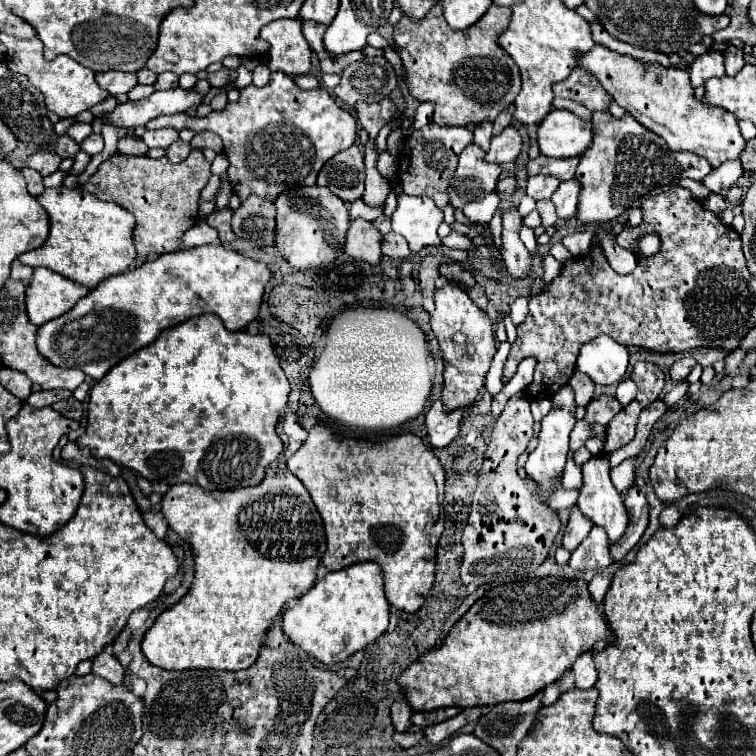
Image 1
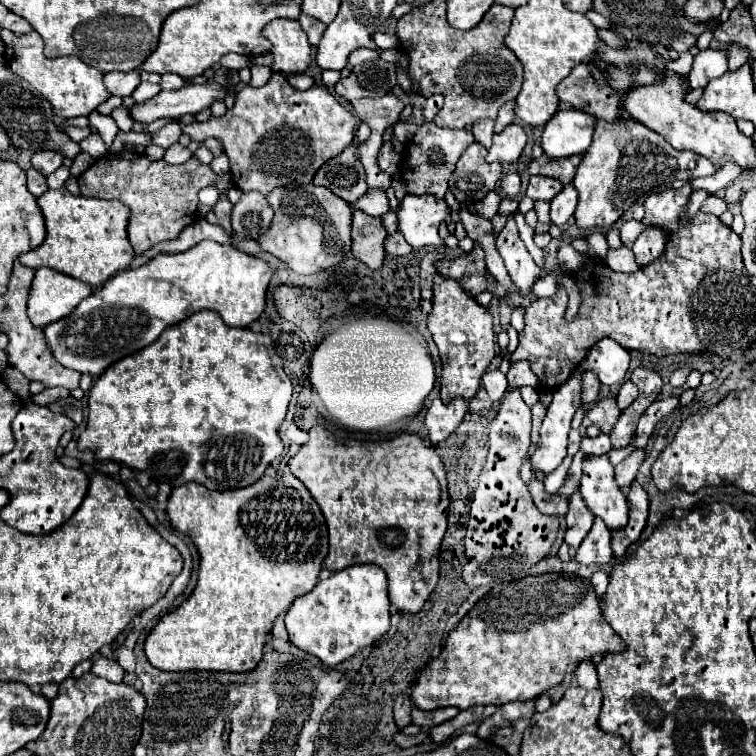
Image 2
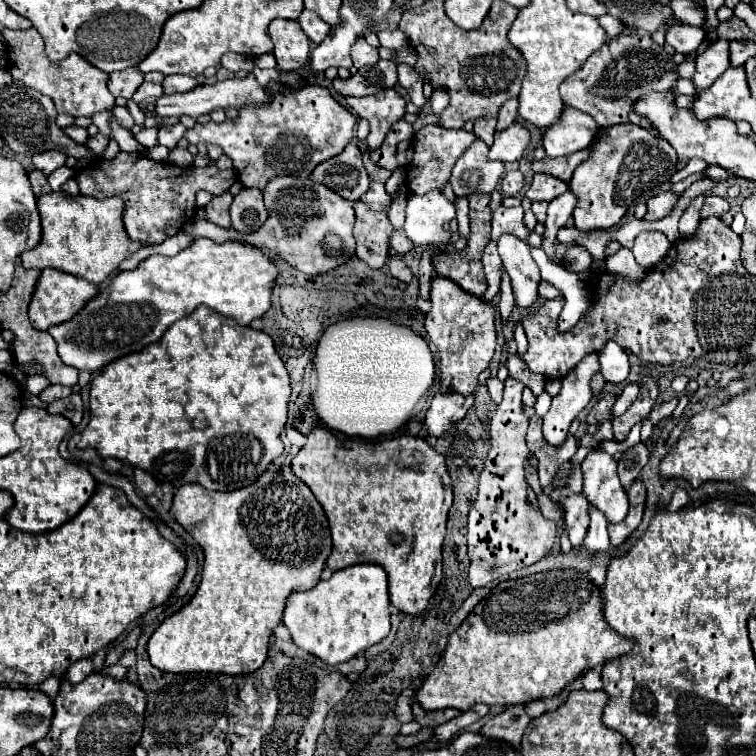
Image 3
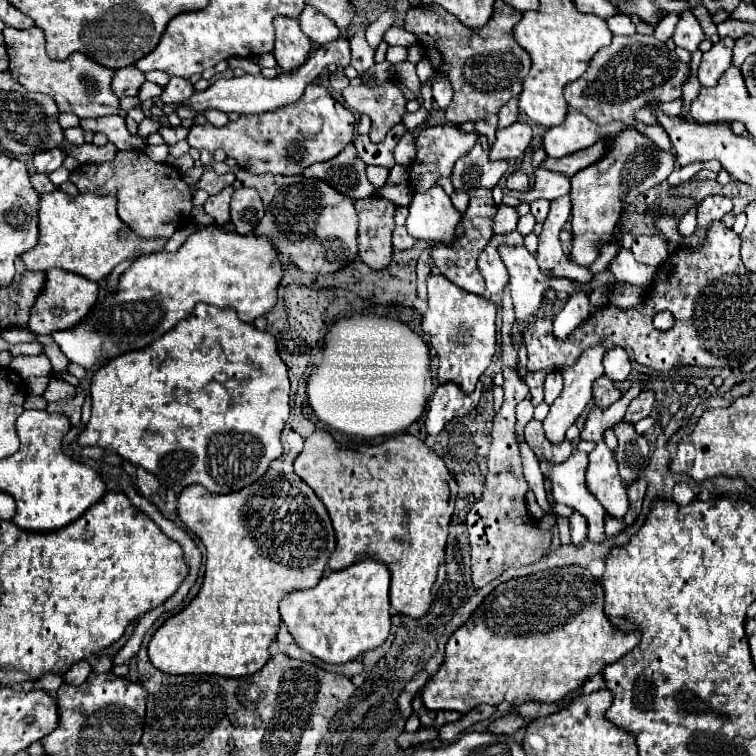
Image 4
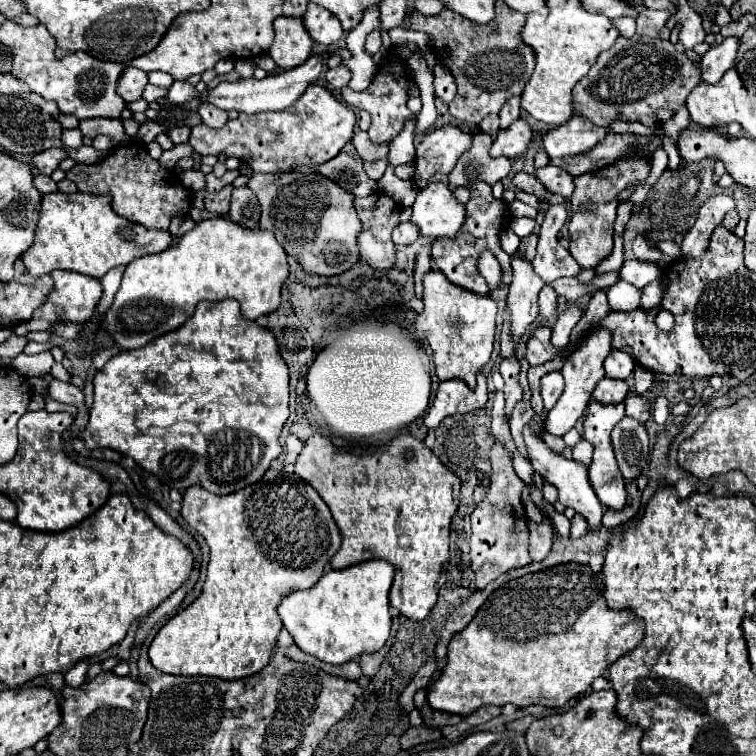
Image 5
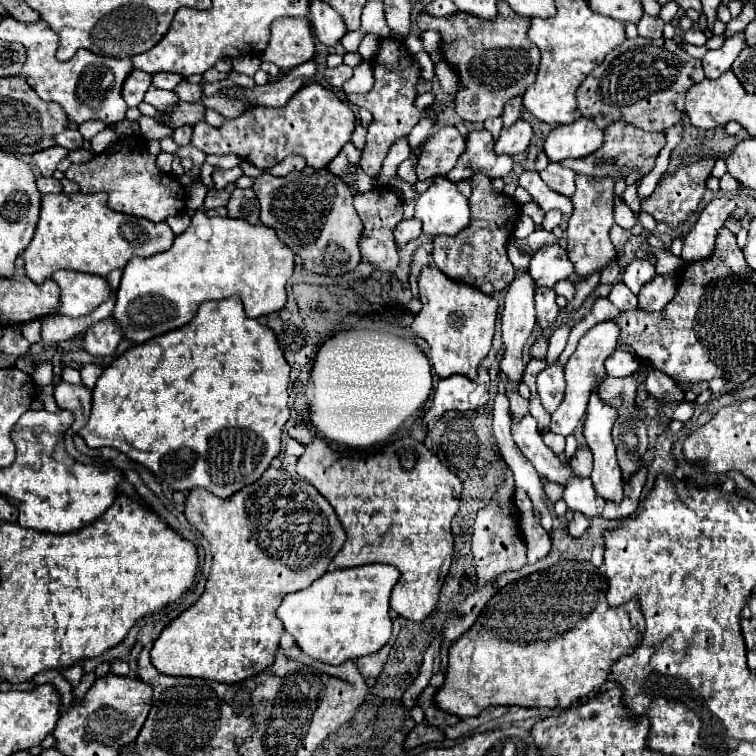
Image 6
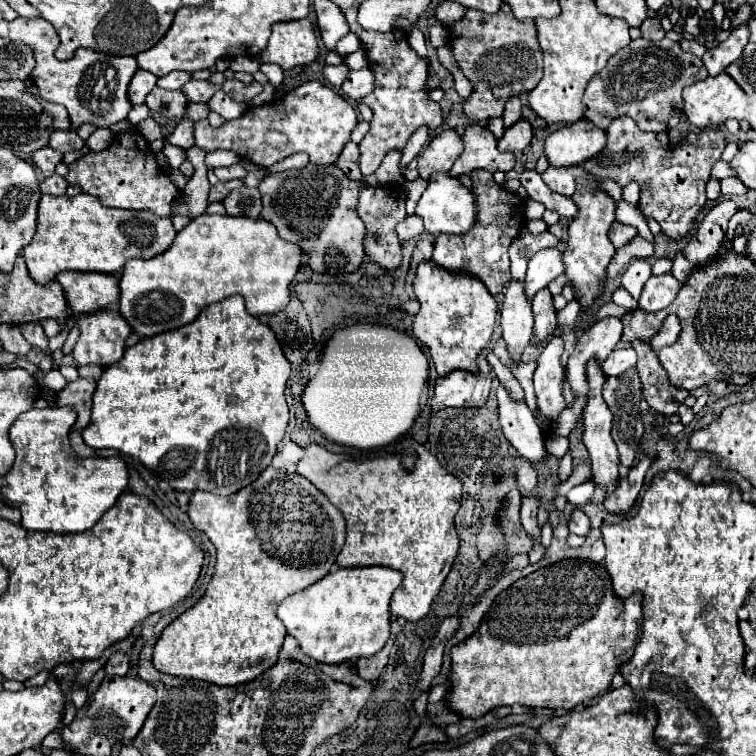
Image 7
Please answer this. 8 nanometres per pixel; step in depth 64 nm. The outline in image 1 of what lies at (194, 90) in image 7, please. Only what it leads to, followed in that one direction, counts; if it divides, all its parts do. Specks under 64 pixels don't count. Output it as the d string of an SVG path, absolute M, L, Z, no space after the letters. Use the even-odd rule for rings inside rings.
M162 72L156 82L154 82L156 90L170 90L170 88L178 88L178 74L174 72Z

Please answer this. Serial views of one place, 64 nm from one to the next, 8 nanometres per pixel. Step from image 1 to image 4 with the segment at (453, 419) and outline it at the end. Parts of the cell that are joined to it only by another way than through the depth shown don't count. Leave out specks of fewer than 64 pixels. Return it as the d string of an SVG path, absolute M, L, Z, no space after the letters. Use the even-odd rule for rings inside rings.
M444 384L438 386L432 400L428 402L426 412L426 432L432 436L438 436L444 426L456 418L456 414L468 414L478 404L478 394L464 394L456 384Z

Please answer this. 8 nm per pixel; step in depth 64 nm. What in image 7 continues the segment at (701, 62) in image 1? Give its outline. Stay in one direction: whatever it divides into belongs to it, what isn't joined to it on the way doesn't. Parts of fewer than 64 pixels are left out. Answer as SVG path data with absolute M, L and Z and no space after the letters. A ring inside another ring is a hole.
M748 26L734 28L732 34L724 42L720 42L714 50L708 50L702 56L702 62L708 70L708 74L710 76L722 74L734 60L740 58L746 44L748 44Z

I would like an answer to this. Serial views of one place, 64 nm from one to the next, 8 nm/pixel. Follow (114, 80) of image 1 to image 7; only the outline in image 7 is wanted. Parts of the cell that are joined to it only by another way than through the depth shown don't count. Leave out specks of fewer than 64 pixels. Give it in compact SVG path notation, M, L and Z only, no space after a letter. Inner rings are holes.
M138 70L132 80L130 80L130 86L128 86L128 100L136 106L136 104L144 104L144 98L146 94L156 86L156 80L158 76L146 72L146 70Z

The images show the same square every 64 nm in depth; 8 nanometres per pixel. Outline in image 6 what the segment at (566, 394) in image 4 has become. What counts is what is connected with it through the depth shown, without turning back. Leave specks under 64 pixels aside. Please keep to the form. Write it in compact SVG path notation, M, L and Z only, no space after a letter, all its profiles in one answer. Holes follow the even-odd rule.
M612 322L608 324L596 324L594 328L590 328L578 342L576 352L570 356L568 364L564 366L564 376L566 376L566 396L562 400L562 404L558 406L558 410L552 414L552 422L550 422L550 430L554 434L560 436L568 436L574 432L574 428L578 426L580 418L586 412L588 406L588 398L592 394L592 390L600 384L600 380L604 380L606 370L604 370L604 360L616 350L616 340L618 340L620 328Z

